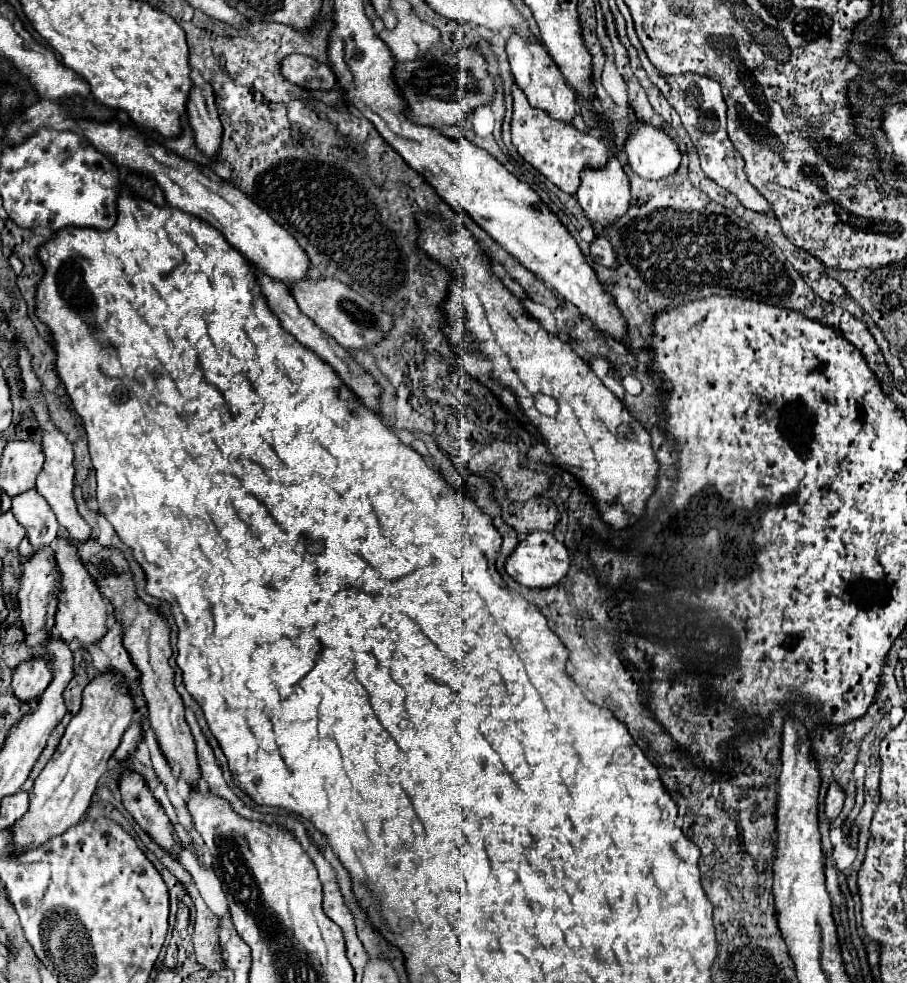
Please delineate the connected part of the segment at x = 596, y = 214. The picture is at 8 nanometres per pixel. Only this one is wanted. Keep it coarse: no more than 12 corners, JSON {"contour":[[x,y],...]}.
{"contour":[[617,157],[583,171],[577,201],[595,229],[621,219],[631,203]]}

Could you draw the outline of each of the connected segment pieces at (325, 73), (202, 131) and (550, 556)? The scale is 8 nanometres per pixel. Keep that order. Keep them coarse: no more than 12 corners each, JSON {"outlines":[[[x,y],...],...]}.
{"outlines":[[[307,55],[281,61],[281,75],[303,89],[333,89],[329,65]],[[211,83],[193,85],[187,99],[197,147],[217,155],[223,129]],[[549,531],[525,535],[505,571],[525,587],[551,587],[569,571]]]}

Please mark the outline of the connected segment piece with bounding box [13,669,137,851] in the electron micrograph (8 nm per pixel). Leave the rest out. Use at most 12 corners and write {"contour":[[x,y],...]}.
{"contour":[[103,671],[35,779],[15,851],[83,819],[137,707]]}

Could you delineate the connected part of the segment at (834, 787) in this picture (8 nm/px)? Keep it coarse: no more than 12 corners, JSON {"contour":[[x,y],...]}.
{"contour":[[831,783],[825,797],[825,815],[833,821],[845,803],[839,783]]}

